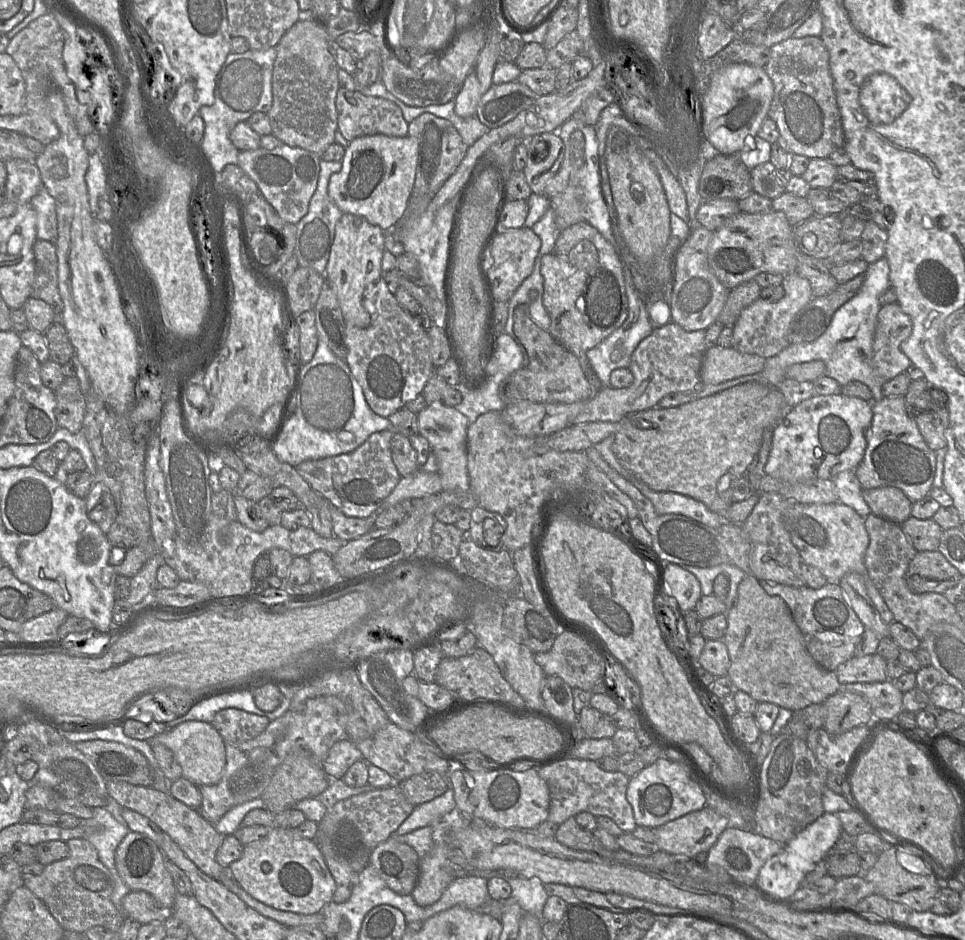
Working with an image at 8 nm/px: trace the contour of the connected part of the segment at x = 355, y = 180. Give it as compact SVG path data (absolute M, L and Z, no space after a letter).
M377 134L355 138L345 149L342 169L330 177L328 195L343 213L363 217L383 231L393 229L408 207L418 158L418 140L409 135L393 137Z

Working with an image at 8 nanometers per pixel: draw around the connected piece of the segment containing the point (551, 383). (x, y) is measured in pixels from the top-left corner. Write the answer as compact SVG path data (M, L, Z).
M521 304L514 310L514 333L526 350L528 363L504 382L506 407L523 400L569 404L588 401L593 396L593 389L586 380L577 357L532 321L528 305Z

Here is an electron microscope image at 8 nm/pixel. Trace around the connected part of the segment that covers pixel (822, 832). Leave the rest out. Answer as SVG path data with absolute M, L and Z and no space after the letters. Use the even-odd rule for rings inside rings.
M823 813L788 843L782 844L780 852L764 863L755 882L758 892L769 899L787 901L801 887L807 873L832 852L841 831L841 823L836 815Z

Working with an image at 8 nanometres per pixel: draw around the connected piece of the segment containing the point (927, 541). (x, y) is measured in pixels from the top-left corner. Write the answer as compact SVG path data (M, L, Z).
M910 516L901 528L917 551L937 551L943 529L933 519Z

